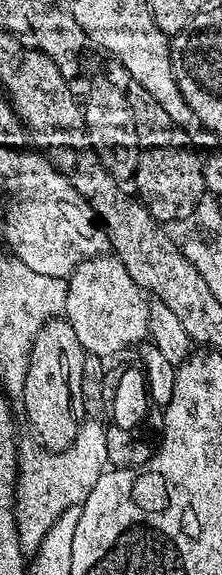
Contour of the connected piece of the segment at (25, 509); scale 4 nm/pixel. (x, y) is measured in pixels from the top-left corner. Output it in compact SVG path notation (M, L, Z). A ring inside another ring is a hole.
M100 420L81 421L80 430L64 450L51 451L39 444L21 445L16 455L16 527L20 548L34 552L42 544L58 516L71 506L84 505L86 496L98 484L108 466L105 423Z

